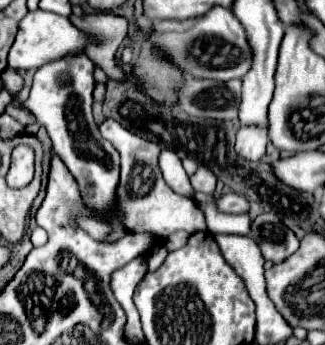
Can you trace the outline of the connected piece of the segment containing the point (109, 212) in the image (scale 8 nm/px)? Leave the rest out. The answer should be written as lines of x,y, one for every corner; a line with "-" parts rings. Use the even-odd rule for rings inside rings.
71,56
39,68
33,76
31,94
25,100
25,108
35,114
36,122
25,128
25,133
35,135
39,128
45,126
51,140
53,150
59,154
71,176
75,178
81,200
87,208
93,210
93,218
111,226
105,242
115,242
127,234
127,228
117,216
117,184
119,184
119,152
99,134
99,128
91,114
93,102
93,70
95,64
85,56

